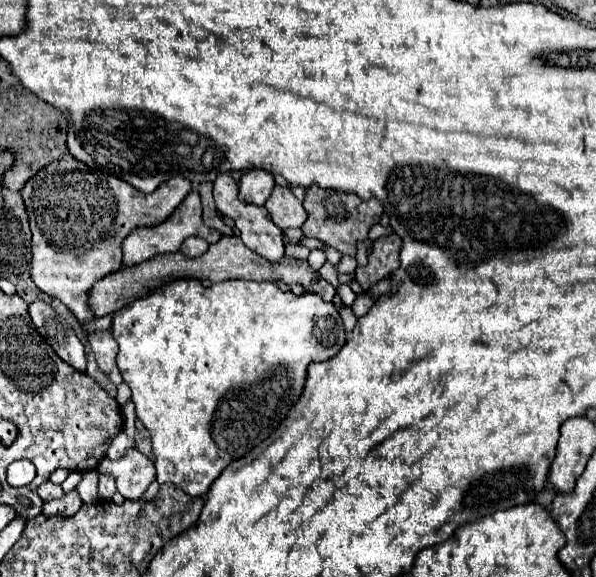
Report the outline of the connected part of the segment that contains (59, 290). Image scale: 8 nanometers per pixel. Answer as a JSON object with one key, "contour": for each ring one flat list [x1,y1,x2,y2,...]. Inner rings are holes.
{"contour":[[69,153,63,159,45,165,27,185,21,189,25,209,29,213,31,223,31,279,33,283,47,295,57,297,69,311,83,323,91,317,87,307,87,291,93,287,95,281,101,277,115,273,121,269,121,241,135,229,135,227,151,227,163,223,173,209,181,203,181,193,189,193,193,183,185,177,171,177,163,185,159,185,153,193,141,193,133,185,123,179,117,179,101,169,91,169,89,165,77,161]]}

